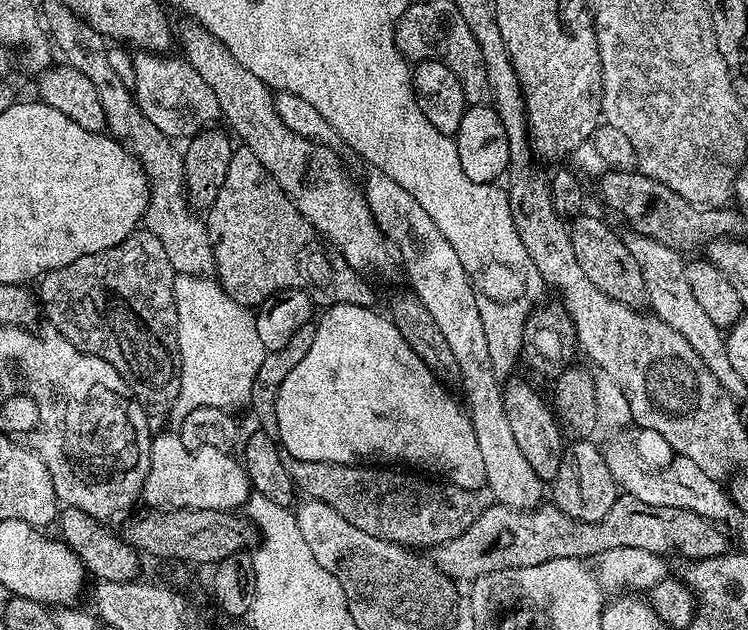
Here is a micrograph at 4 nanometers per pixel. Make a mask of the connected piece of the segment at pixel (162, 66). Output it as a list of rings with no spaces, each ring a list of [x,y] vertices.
[[[137,51],[132,57],[134,80],[131,87],[134,89],[136,104],[142,110],[142,114],[146,114],[146,118],[150,118],[150,122],[154,122],[154,126],[158,126],[162,134],[173,138],[179,138],[179,136],[191,138],[196,133],[203,132],[206,126],[215,125],[221,119],[218,98],[214,98],[214,90],[206,86],[202,74],[198,74],[194,66],[190,66],[188,61],[179,55],[176,55],[177,57],[172,55]]]

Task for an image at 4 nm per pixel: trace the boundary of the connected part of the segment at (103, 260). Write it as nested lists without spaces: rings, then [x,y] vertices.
[[[137,230],[131,232],[122,242],[118,242],[118,246],[114,246],[110,250],[102,250],[98,254],[86,254],[82,258],[74,258],[74,262],[70,262],[70,266],[59,268],[58,270],[50,270],[46,275],[40,277],[38,287],[40,287],[40,296],[38,292],[38,304],[42,309],[42,316],[49,320],[51,327],[64,336],[78,350],[82,350],[86,354],[96,356],[104,363],[114,366],[120,371],[120,377],[128,384],[128,392],[136,399],[140,405],[149,413],[164,412],[171,413],[172,404],[178,398],[180,393],[180,351],[178,350],[178,338],[176,337],[176,303],[174,302],[174,278],[177,273],[174,266],[170,266],[170,258],[166,258],[166,250],[162,247],[162,242],[158,242],[158,238],[154,233],[147,230]]]

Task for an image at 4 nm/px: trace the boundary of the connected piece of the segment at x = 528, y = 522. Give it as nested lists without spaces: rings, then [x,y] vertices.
[[[627,494],[617,495],[614,506],[598,522],[570,518],[551,502],[523,510],[495,502],[489,505],[458,538],[431,549],[432,563],[449,579],[471,582],[498,570],[538,566],[558,558],[584,562],[587,556],[595,558],[606,550],[618,550],[618,546],[635,546],[637,550],[661,554],[677,548],[692,562],[725,555],[730,548],[729,537],[719,523],[674,506],[650,506],[650,502],[638,502],[638,498]]]

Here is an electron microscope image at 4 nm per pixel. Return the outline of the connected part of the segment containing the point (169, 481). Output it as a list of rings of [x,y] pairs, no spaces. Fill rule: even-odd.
[[[160,434],[153,435],[150,446],[150,470],[142,493],[143,503],[152,510],[193,508],[230,512],[247,505],[252,495],[252,483],[243,463],[223,448],[187,448],[182,446],[179,435],[167,440]]]

